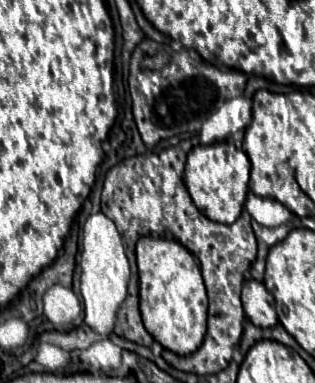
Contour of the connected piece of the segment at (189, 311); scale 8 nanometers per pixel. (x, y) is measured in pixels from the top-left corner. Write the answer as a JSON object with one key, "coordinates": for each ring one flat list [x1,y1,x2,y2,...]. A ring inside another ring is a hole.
{"coordinates":[[142,236,136,244,139,276,139,310,146,330,166,350,178,356,192,354,202,346,206,336,208,298,200,266,194,256,176,240]]}

